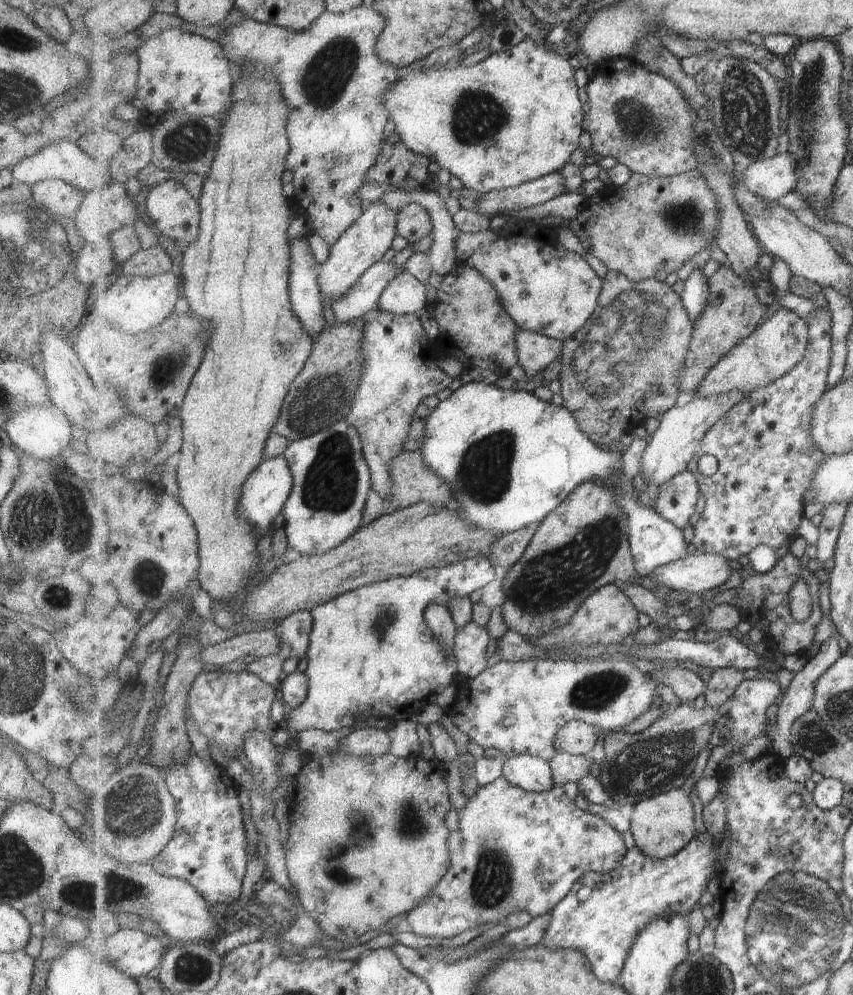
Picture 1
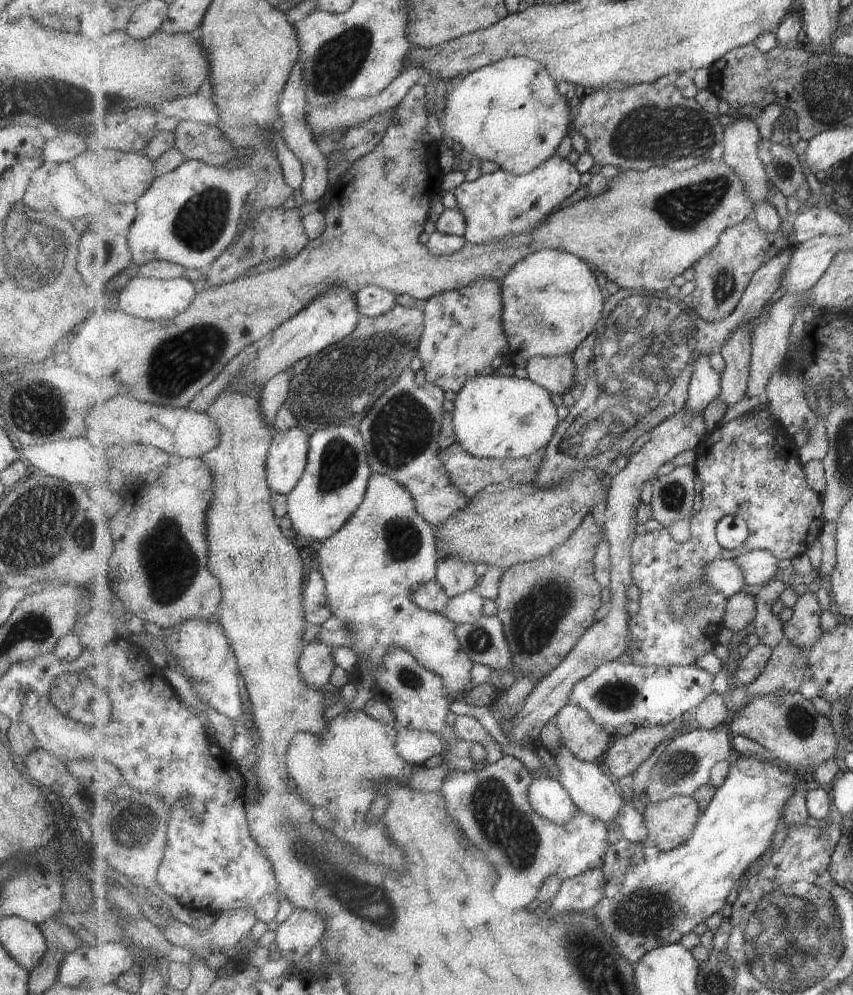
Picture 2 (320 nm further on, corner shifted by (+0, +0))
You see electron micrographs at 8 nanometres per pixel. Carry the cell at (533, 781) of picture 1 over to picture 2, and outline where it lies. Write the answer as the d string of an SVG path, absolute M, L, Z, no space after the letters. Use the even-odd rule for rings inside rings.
M532 778L529 798L532 808L551 822L567 824L577 814L578 807L573 803L569 792L555 778Z

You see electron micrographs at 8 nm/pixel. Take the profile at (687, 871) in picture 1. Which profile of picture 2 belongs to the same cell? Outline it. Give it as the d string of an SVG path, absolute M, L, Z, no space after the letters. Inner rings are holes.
M738 754L731 763L727 782L717 790L707 810L700 814L700 822L697 822L688 842L670 852L659 850L650 842L635 843L624 838L610 846L603 866L605 896L591 914L599 920L607 938L611 938L611 942L630 963L639 962L653 949L681 942L681 938L697 924L704 923L709 916L723 910L735 882L742 879L751 862L770 853L771 840L781 818L785 817L789 798L793 798L797 788L803 790L805 784L799 778L801 773L805 773L803 770L793 772L779 759L773 762L755 754Z

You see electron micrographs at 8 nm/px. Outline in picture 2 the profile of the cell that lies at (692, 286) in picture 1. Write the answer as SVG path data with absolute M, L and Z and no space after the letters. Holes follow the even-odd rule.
M699 354L691 367L692 384L687 408L691 412L704 412L707 406L722 394L722 379L711 366L711 354Z

